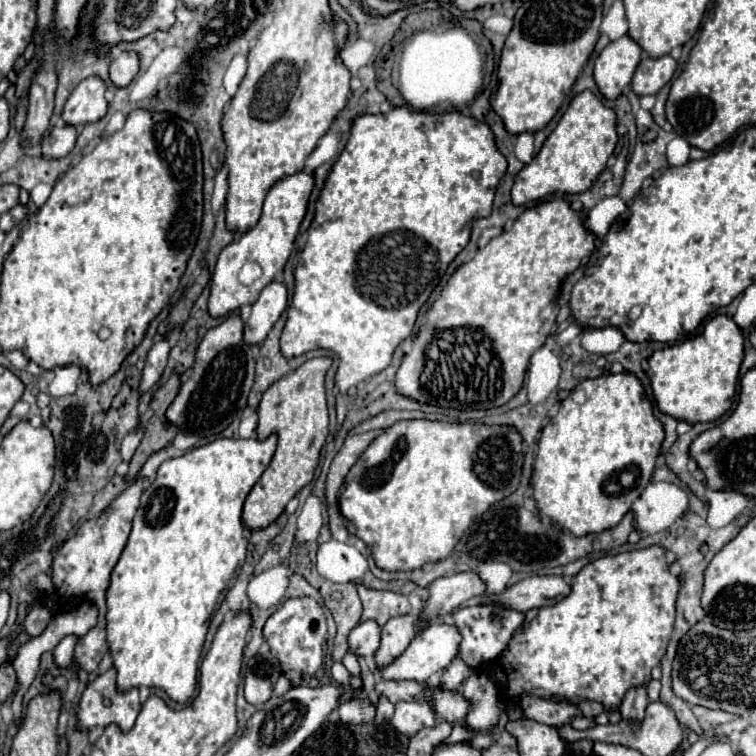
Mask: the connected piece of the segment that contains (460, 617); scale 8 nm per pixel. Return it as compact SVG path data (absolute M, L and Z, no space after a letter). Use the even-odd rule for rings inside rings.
M474 605L474 607L460 607L452 613L454 627L462 633L458 655L468 667L478 667L480 663L496 659L512 639L514 631L522 625L524 613L512 609L500 609L494 605ZM484 609L484 611L480 611Z

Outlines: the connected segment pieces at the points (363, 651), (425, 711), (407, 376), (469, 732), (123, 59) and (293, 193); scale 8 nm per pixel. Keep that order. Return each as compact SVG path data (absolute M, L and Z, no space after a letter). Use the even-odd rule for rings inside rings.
M374 619L358 623L348 635L350 651L356 655L364 655L364 657L374 655L380 645L380 633L382 633L382 625Z
M402 701L402 703L396 705L392 725L400 733L406 733L408 737L414 737L420 729L434 727L436 721L434 721L434 713L432 713L430 705L426 705L426 701L422 701L422 703L418 703L418 701L412 701L412 703Z
M552 199L552 201L544 201L544 203L538 203L536 207L530 207L526 209L516 221L514 225L504 231L502 235L490 239L490 243L482 249L478 249L476 257L464 265L460 265L456 269L456 273L450 277L450 281L446 283L446 287L442 289L440 297L434 301L432 309L428 311L426 315L426 323L424 327L420 329L420 333L416 335L414 339L414 347L412 351L404 357L398 373L396 373L396 389L398 393L406 395L406 397L412 397L416 401L424 401L424 403L434 403L434 405L440 405L440 407L454 407L454 409L492 409L492 407L500 407L504 403L508 403L522 387L524 383L524 375L526 375L526 369L528 369L528 361L532 357L532 353L542 347L548 339L548 335L556 329L556 317L558 317L558 311L560 311L560 303L558 303L558 293L560 293L560 285L564 281L564 277L572 275L584 257L588 257L592 251L594 251L594 241L596 237L588 231L586 227L586 219L580 215L580 211L574 211L564 199Z
M458 723L458 725L454 725L450 737L448 737L444 743L466 743L466 741L470 741L474 735L476 735L474 729L466 729L464 723Z
M124 51L110 65L110 79L116 87L126 87L140 69L140 57L134 51Z
M304 169L294 175L282 177L268 191L264 209L262 209L262 217L258 219L258 223L222 249L222 253L218 255L218 263L216 263L212 281L210 281L208 313L212 317L224 317L224 315L230 315L232 311L240 309L244 303L254 303L258 299L260 291L284 269L284 265L292 253L300 223L306 215L306 207L308 207L312 189L314 189L314 175ZM248 261L256 261L262 267L262 277L256 279L252 285L242 285L238 281L238 273L240 273L242 265Z

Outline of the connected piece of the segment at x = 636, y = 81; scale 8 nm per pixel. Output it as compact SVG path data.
M644 53L632 79L634 93L640 97L656 95L672 79L676 67L678 67L678 61L672 55L664 55L656 59Z

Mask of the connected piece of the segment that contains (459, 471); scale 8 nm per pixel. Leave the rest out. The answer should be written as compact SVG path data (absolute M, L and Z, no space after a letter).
M398 421L384 429L352 465L339 497L345 527L347 523L354 527L352 534L370 547L380 569L414 571L426 563L436 563L450 555L476 517L518 489L524 461L522 443L522 435L510 425Z

